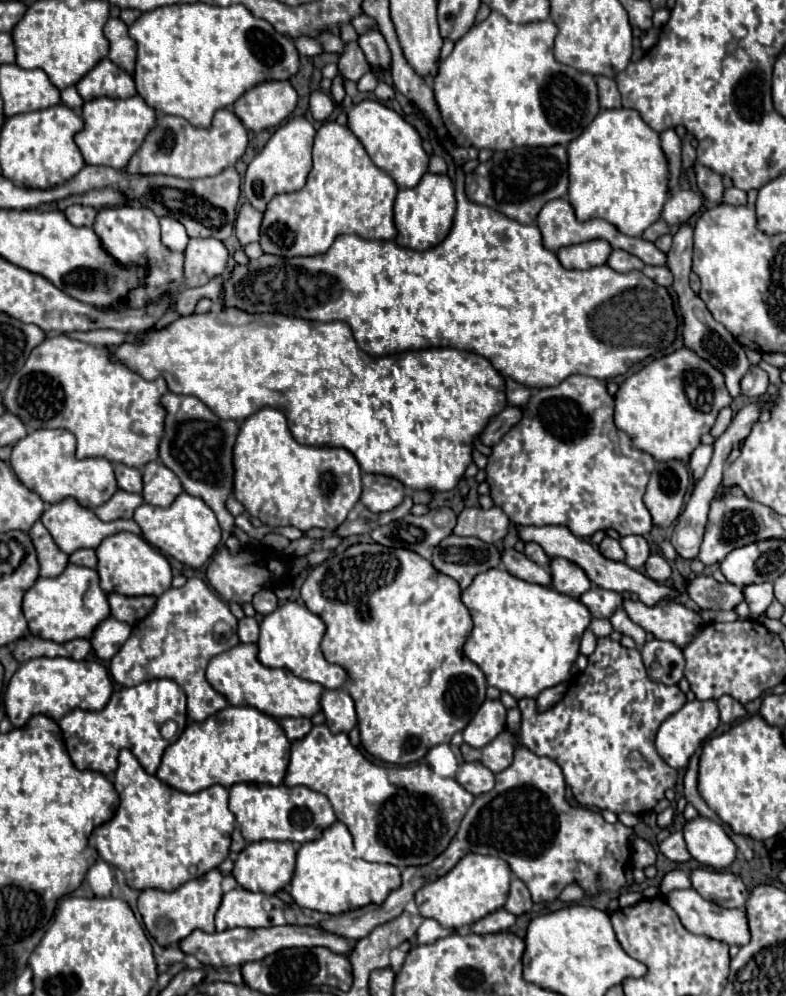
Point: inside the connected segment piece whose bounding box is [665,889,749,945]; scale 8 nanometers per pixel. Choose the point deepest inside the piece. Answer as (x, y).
(698, 915)

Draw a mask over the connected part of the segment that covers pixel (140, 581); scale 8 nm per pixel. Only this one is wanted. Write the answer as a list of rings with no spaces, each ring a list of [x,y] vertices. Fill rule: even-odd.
[[[115,533],[105,537],[101,545],[95,549],[99,583],[105,593],[121,593],[121,595],[163,595],[171,587],[171,565],[163,553],[151,547],[147,541],[133,533]]]

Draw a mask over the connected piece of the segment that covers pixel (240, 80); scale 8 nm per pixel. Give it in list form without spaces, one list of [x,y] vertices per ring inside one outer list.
[[[179,3],[157,7],[141,13],[129,27],[129,37],[137,43],[133,73],[137,93],[157,113],[183,117],[193,127],[209,127],[215,111],[231,107],[233,101],[253,85],[271,79],[289,79],[299,69],[299,53],[293,41],[277,33],[267,21],[253,17],[245,5],[219,7],[207,3]]]

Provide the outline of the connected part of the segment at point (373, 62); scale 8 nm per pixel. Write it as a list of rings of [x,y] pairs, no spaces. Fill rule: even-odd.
[[[367,29],[365,33],[359,35],[357,43],[363,49],[363,53],[365,53],[365,57],[367,57],[371,67],[385,67],[385,69],[389,69],[391,53],[389,53],[385,37],[379,33],[379,29]]]

